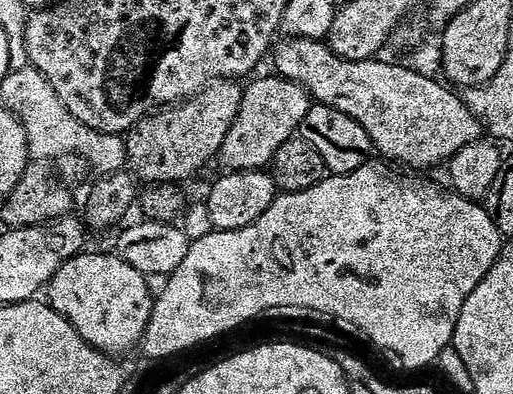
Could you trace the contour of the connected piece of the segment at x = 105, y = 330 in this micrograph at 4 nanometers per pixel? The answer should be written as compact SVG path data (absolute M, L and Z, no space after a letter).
M82 253L62 263L61 268L53 275L52 283L48 284L48 302L53 310L64 315L74 329L85 338L91 346L107 355L121 357L124 351L129 351L133 346L138 346L145 326L153 316L153 304L155 302L154 292L149 292L150 280L136 271L132 265L120 255L88 255Z

